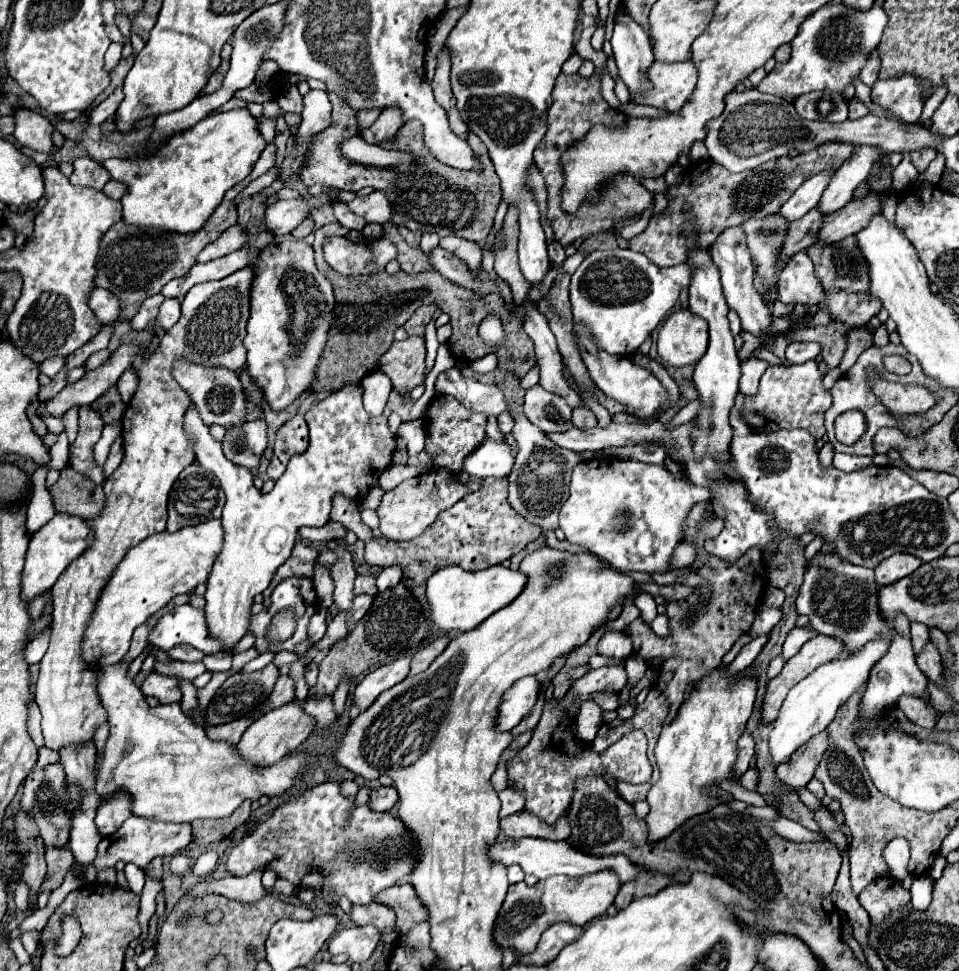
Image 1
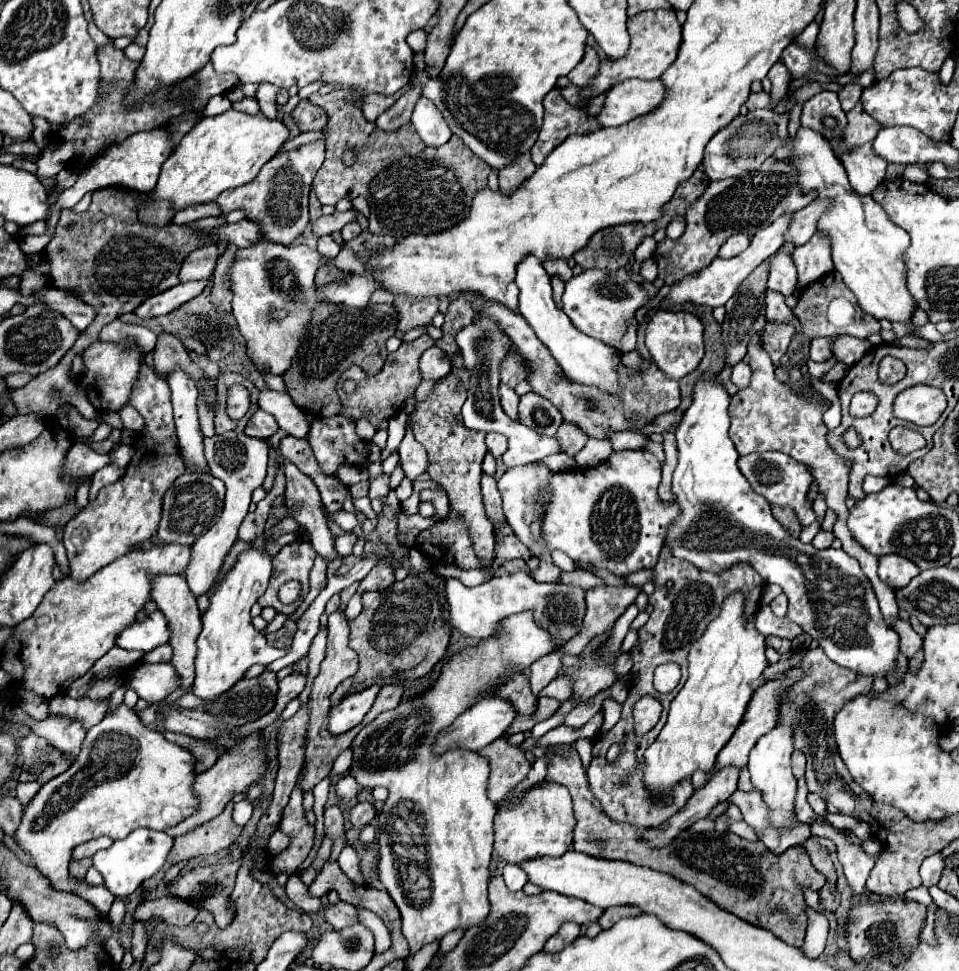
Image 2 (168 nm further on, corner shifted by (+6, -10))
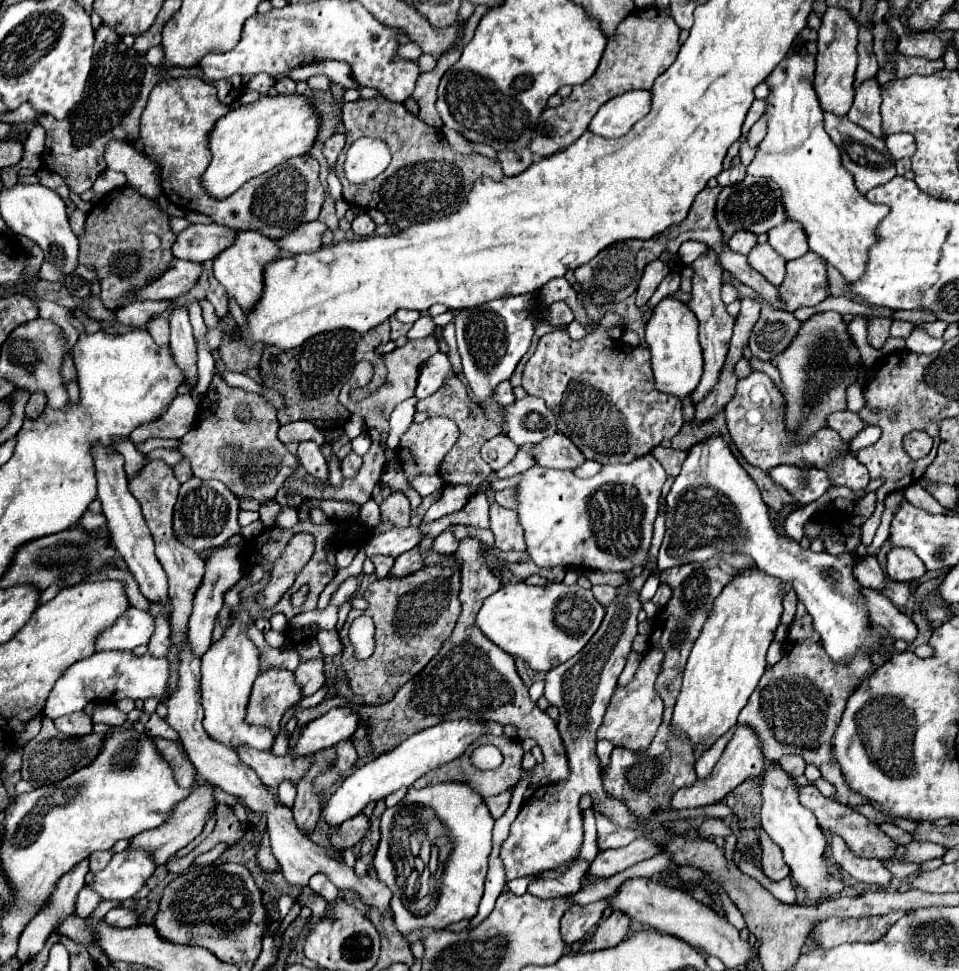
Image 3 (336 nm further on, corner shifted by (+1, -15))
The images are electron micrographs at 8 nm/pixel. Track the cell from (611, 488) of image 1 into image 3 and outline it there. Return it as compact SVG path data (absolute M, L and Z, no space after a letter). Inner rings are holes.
M644 455L632 463L604 465L600 473L590 479L578 479L572 471L546 469L532 465L522 473L516 485L516 515L524 527L526 551L538 567L578 567L578 569L602 569L602 571L632 571L634 565L650 567L656 571L656 563L648 559L648 547L652 539L652 527L658 513L658 499L666 481L664 467L652 457Z

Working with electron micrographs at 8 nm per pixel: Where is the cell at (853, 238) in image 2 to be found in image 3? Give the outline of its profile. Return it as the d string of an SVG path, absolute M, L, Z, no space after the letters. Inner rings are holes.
M794 51L766 77L770 89L764 109L768 131L748 165L748 175L772 179L780 187L784 213L802 225L810 251L834 265L852 283L864 273L868 247L876 241L874 229L890 207L870 203L860 195L854 177L842 165L838 147L824 131L824 111L812 85L814 71L814 55Z

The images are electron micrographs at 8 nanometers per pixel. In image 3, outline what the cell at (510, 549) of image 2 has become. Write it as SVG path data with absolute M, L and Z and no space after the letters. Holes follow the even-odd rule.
M492 505L490 507L490 531L496 537L496 547L500 551L526 551L524 547L524 531L520 531L520 523L512 509Z

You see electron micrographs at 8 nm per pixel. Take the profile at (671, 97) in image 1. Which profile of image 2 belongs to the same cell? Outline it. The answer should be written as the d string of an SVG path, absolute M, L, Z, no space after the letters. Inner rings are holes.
M629 78L615 84L605 98L603 110L599 112L601 126L621 126L637 116L653 112L667 96L665 84L657 80Z

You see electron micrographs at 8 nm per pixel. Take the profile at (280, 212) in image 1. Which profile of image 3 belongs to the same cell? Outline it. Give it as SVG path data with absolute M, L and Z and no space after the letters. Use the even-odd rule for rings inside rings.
M216 223L188 225L176 235L172 255L176 259L204 263L208 259L214 259L214 255L224 251L230 243L234 243L234 229L220 227Z

